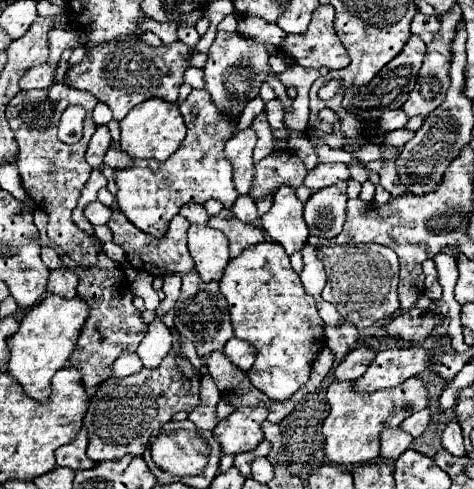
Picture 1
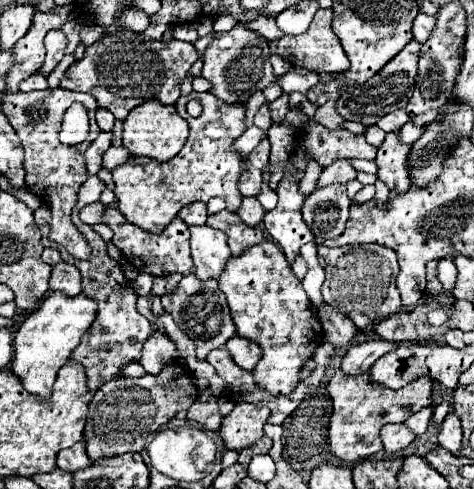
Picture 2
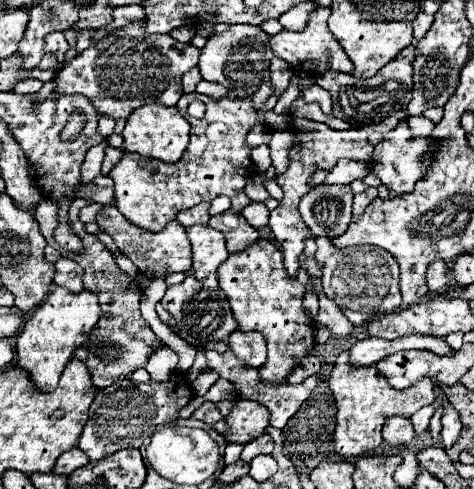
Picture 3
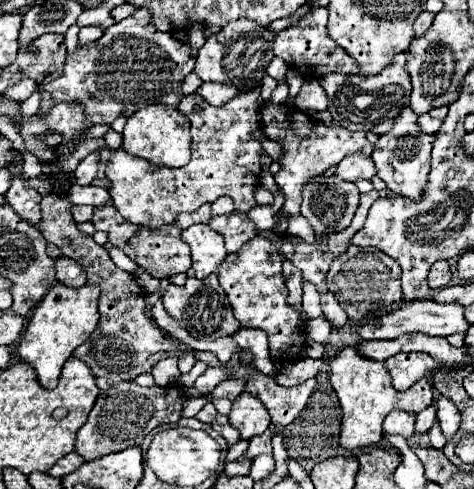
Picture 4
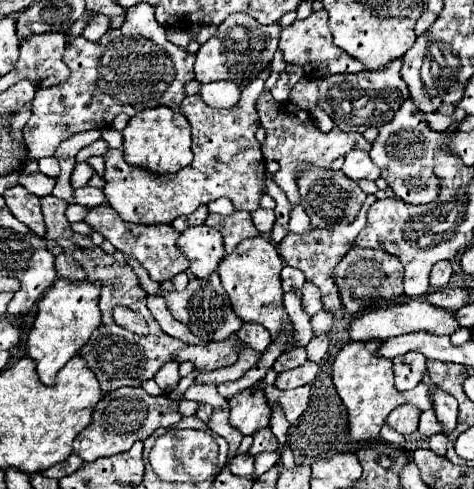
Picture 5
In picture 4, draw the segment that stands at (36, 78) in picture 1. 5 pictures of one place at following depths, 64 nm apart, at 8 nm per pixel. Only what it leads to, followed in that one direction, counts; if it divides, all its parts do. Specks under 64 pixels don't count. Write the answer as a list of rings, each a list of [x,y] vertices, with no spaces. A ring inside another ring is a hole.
[[[22,80],[22,82],[18,82],[18,84],[14,84],[12,88],[8,88],[6,92],[4,92],[4,96],[6,98],[10,98],[10,100],[18,100],[18,102],[24,102],[34,90],[38,88],[38,84],[34,82],[34,80]]]

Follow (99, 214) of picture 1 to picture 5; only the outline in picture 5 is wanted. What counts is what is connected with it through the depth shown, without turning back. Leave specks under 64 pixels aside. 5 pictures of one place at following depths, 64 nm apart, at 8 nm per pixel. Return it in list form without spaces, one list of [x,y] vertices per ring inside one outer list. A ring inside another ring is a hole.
[[[70,204],[68,206],[68,210],[66,210],[66,218],[70,220],[70,222],[80,222],[80,220],[84,220],[86,218],[86,214],[90,212],[90,208],[86,208],[86,206],[78,206],[78,204]]]

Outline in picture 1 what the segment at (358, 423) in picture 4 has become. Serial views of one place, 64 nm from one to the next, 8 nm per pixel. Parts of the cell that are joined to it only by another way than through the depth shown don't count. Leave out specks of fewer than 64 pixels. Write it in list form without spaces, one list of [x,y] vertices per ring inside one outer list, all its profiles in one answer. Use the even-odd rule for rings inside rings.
[[[417,377],[408,378],[406,382],[398,384],[396,388],[378,390],[376,394],[356,394],[352,390],[350,382],[332,382],[328,386],[326,398],[328,398],[328,404],[330,404],[330,414],[322,422],[322,434],[326,438],[326,442],[324,442],[324,454],[326,454],[326,458],[330,462],[342,464],[342,466],[356,466],[356,464],[368,464],[368,462],[372,462],[380,454],[380,432],[384,428],[396,428],[396,426],[400,426],[400,422],[404,418],[408,418],[410,414],[414,414],[414,412],[418,412],[418,410],[422,410],[422,408],[428,406],[426,386]]]

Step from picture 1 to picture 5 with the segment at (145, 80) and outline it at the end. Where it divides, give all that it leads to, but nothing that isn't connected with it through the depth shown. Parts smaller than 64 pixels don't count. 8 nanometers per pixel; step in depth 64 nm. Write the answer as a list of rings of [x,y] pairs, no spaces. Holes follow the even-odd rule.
[[[136,4],[128,8],[126,20],[120,28],[110,28],[98,42],[90,42],[82,36],[68,40],[64,62],[70,68],[68,80],[64,84],[54,84],[52,88],[38,88],[36,98],[32,102],[32,118],[24,126],[24,140],[28,146],[30,158],[44,158],[54,156],[56,146],[70,138],[76,132],[90,130],[90,128],[106,128],[114,120],[116,114],[134,116],[144,108],[156,106],[170,106],[172,110],[180,112],[180,102],[184,100],[184,84],[194,78],[192,66],[196,56],[186,52],[184,48],[172,44],[166,38],[166,30],[156,22],[154,8],[148,4]]]

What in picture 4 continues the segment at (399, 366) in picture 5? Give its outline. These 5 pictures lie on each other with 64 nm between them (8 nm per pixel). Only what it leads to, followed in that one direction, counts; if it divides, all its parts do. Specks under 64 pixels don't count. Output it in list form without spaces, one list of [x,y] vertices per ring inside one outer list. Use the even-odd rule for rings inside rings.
[[[400,352],[400,356],[392,356],[384,364],[396,390],[408,390],[420,378],[432,378],[432,372],[438,368],[438,360],[432,360],[432,356],[424,352]]]

